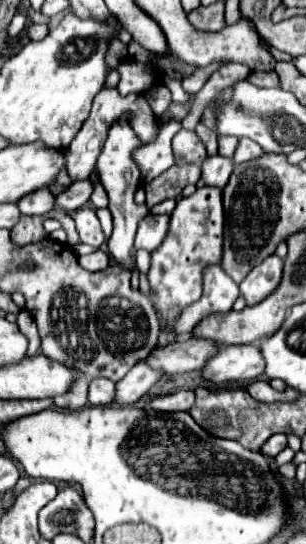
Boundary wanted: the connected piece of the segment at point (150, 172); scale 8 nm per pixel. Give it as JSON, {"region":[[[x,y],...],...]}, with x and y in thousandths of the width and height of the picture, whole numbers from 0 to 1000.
{"region":[[[585,224],[539,228],[539,232],[526,232],[526,250],[513,254],[513,261],[441,272],[435,294],[441,294],[448,309],[461,313],[467,335],[493,335],[500,327],[513,327],[520,320],[533,320],[546,309],[559,309],[572,301],[572,287],[559,276],[559,254],[585,239],[592,239]]]}

